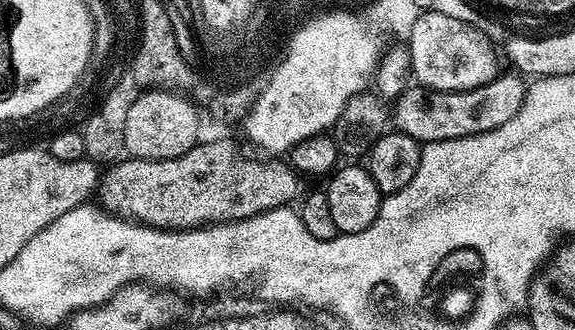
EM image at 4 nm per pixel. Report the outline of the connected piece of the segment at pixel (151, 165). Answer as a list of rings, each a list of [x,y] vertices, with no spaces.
[[[213,139],[210,143],[206,141],[198,141],[193,148],[187,153],[183,153],[183,157],[171,157],[170,159],[135,159],[126,157],[110,166],[109,171],[100,176],[99,179],[99,196],[101,195],[100,206],[104,208],[108,214],[116,215],[120,218],[130,220],[138,225],[146,227],[159,227],[166,231],[191,231],[199,227],[207,227],[218,223],[236,223],[239,219],[250,219],[256,215],[261,215],[264,211],[270,211],[276,207],[290,206],[294,201],[293,198],[300,196],[302,176],[289,166],[288,162],[282,161],[277,157],[261,157],[265,159],[252,159],[249,155],[244,155],[235,144],[229,139]]]

